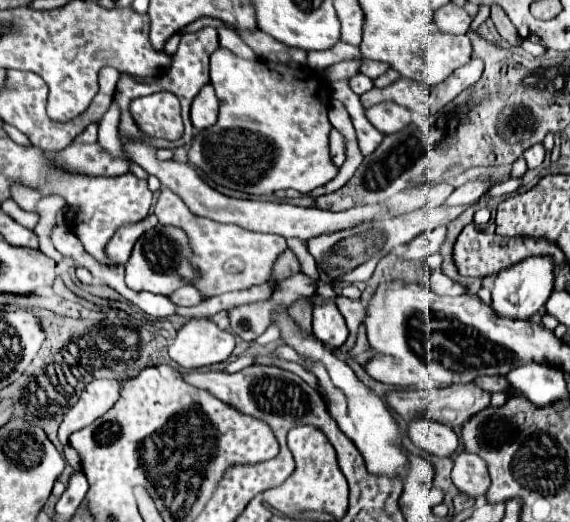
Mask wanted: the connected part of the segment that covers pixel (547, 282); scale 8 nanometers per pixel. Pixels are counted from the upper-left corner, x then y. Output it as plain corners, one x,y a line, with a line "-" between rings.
528,256
520,264
512,264
498,272
492,288
492,308
500,316
530,318
534,316
550,298
554,290
554,262
552,256

